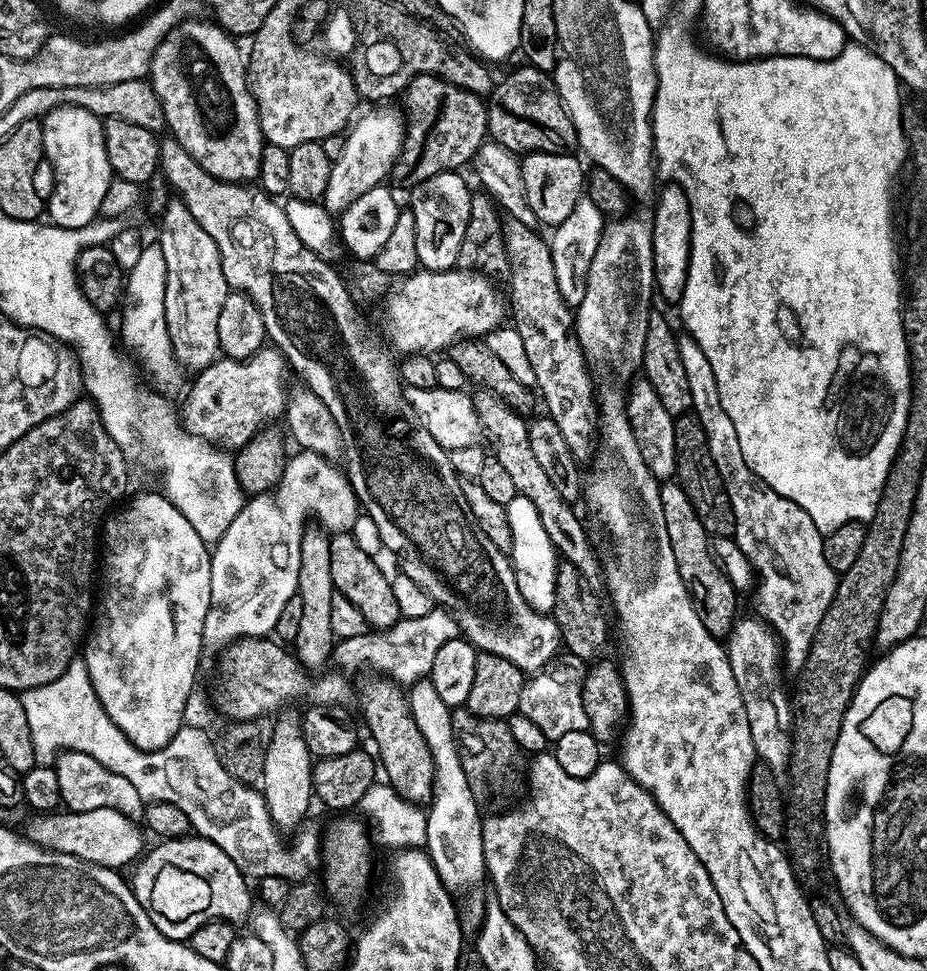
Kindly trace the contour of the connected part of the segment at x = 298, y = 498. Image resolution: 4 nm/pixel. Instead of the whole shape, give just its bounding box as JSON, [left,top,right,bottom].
[204,450,362,650]

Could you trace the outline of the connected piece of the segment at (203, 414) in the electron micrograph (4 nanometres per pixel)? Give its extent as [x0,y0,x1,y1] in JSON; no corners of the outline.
[182,346,290,450]

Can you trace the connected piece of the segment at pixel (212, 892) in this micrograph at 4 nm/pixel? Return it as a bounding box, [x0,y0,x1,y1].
[130,834,253,941]

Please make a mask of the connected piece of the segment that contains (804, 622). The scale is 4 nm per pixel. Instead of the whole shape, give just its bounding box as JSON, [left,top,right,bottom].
[677,334,838,674]

